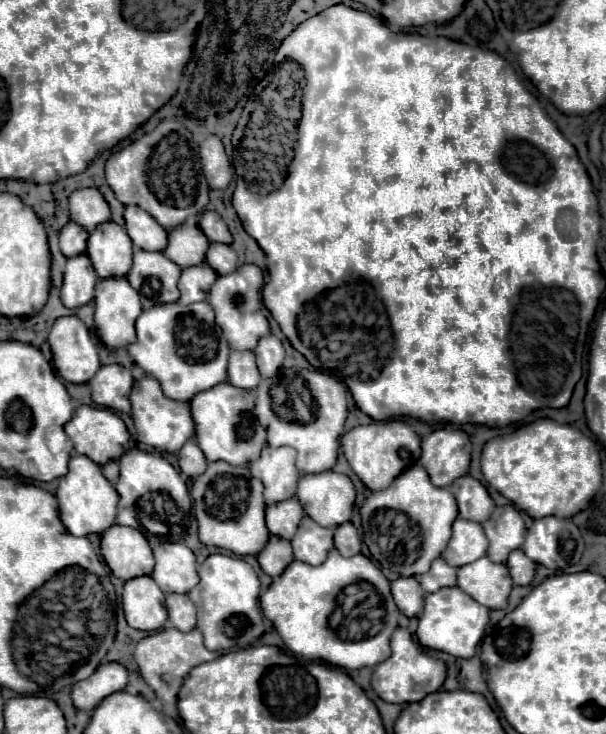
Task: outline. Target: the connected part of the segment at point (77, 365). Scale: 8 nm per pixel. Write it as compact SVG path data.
M76 316L58 318L50 330L48 344L56 372L72 384L88 382L100 368L96 344L86 324Z

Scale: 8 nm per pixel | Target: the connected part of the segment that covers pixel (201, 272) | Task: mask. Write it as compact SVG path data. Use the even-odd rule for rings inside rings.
M198 264L198 266L190 266L182 270L178 288L180 288L180 304L194 304L194 302L202 302L208 298L208 290L214 284L214 280L218 278L218 274L206 264Z

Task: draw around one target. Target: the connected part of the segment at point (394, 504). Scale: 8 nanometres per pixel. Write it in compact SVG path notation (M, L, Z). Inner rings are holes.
M420 464L410 466L390 488L368 496L360 508L364 544L370 554L400 576L420 576L430 570L434 558L442 554L450 540L452 522L458 516L458 504L448 488L438 488L426 476Z

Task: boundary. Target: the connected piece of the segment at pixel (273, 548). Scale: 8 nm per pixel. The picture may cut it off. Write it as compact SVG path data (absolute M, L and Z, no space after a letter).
M270 536L266 548L258 554L260 568L272 578L280 576L292 560L294 560L292 558L292 546L288 540L282 540L280 536Z

